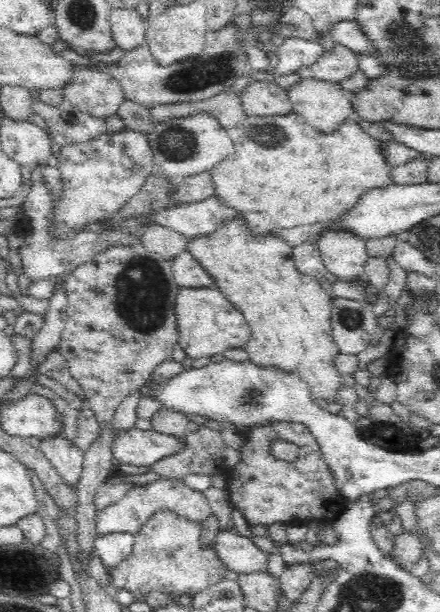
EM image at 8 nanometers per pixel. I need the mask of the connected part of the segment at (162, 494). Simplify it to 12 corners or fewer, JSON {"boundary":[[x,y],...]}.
{"boundary":[[159,478],[100,511],[99,536],[136,534],[162,511],[195,522],[213,515],[203,492]]}

